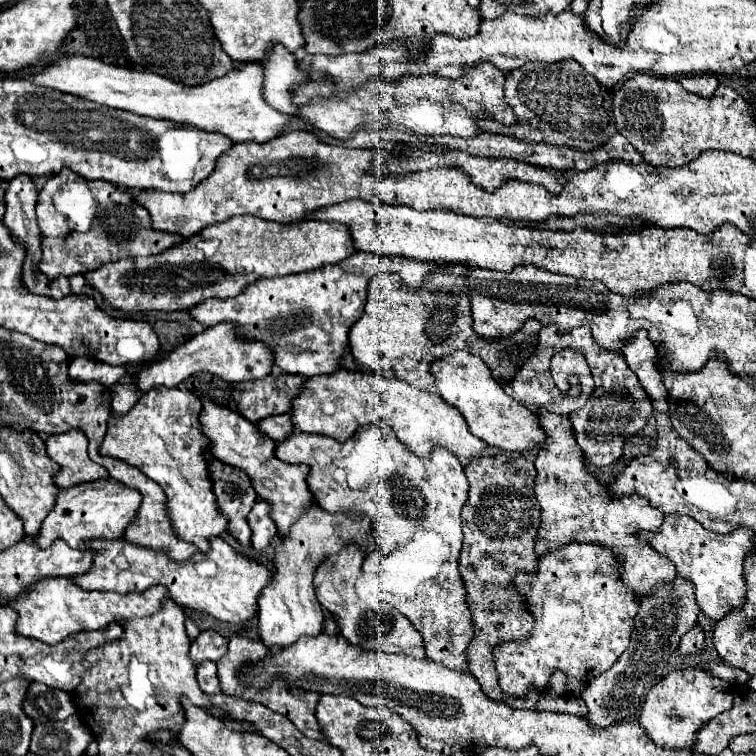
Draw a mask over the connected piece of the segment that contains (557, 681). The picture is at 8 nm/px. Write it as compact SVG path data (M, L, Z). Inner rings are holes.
M554 671L554 675L552 675L546 691L552 693L552 695L556 695L556 697L564 697L564 695L568 695L564 683L566 683L566 675L562 671Z

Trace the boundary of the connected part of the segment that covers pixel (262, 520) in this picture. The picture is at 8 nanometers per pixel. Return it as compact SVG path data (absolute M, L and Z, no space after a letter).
M258 499L256 505L252 507L250 515L248 515L248 523L250 523L250 529L252 529L252 547L256 551L266 549L270 545L272 537L278 533L268 511L270 511L270 505L266 501Z

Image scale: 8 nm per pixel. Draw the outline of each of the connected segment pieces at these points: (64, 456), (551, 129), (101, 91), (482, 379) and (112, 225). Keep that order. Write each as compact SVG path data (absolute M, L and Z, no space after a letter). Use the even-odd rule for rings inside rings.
M66 431L66 433L60 433L60 435L50 435L46 439L46 453L60 465L60 471L54 475L56 487L68 489L68 487L74 487L78 483L86 483L86 481L96 481L96 479L108 477L108 471L88 457L86 447L88 447L88 439L80 431Z
M572 59L558 61L552 65L526 63L524 67L510 71L506 79L504 99L516 115L516 125L506 127L486 115L478 121L478 127L484 133L506 135L528 143L572 147L584 153L602 147L610 139L610 117L602 107L600 83Z
M64 55L56 63L44 67L40 73L30 75L30 81L40 87L50 87L62 93L70 93L112 109L146 115L152 119L168 119L178 125L192 125L208 133L222 133L232 143L266 143L280 135L282 127L292 119L278 113L262 99L264 71L258 63L246 63L242 69L214 79L206 85L184 87L152 71L136 71L128 67L116 67L86 55Z
M456 351L452 355L440 357L432 363L432 375L436 379L436 389L440 397L456 407L466 419L470 431L490 447L504 451L530 451L544 443L546 433L542 431L536 413L528 411L524 405L516 403L506 391L496 383L488 365L468 351Z
M60 171L60 175L52 175L42 191L38 193L36 201L36 219L40 227L40 241L42 241L42 261L40 271L48 279L56 277L72 277L80 273L88 273L106 261L116 261L120 257L140 257L140 255L156 255L166 251L168 247L182 243L184 239L180 235L168 235L164 231L156 231L150 225L150 215L144 207L138 207L126 189L118 189L114 185L108 185L106 181L92 181L92 197L98 201L98 213L92 225L86 231L72 231L70 219L62 215L54 203L52 197L66 181L78 181L80 175L74 171Z

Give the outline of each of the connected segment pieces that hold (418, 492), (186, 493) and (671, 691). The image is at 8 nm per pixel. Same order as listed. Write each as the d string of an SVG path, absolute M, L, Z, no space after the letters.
M374 423L368 427L360 427L352 439L338 443L326 435L308 435L294 431L276 445L276 457L284 463L306 463L310 467L308 473L308 489L314 501L324 507L328 513L336 513L340 509L348 509L354 513L372 517L370 545L376 547L362 567L362 577L356 583L356 591L362 599L378 599L394 605L400 613L404 613L416 631L424 637L426 657L442 663L450 669L468 667L466 647L472 641L472 613L466 601L466 587L462 583L458 571L458 555L462 547L462 519L460 509L468 497L468 479L464 475L462 463L450 451L442 447L432 449L428 459L416 457L386 423Z
M178 387L150 389L136 401L130 413L108 421L100 455L120 459L156 481L166 493L166 511L174 533L200 551L208 551L208 539L226 533L228 521L218 511L216 497L212 495L212 481L208 479L204 459L208 439L200 433L200 411L202 403L192 391Z
M696 667L676 669L670 671L648 691L642 705L640 725L660 747L692 749L696 731L718 713L728 711L728 707L732 707L732 685L728 681Z

